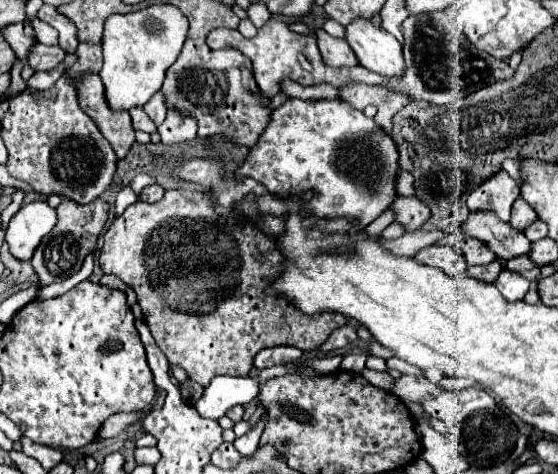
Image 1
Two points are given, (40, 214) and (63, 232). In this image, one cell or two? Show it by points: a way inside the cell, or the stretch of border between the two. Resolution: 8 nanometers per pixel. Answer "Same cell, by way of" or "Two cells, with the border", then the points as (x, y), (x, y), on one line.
Two cells, with the border (30, 260), (40, 241), (57, 223), (57, 211), (55, 209)

